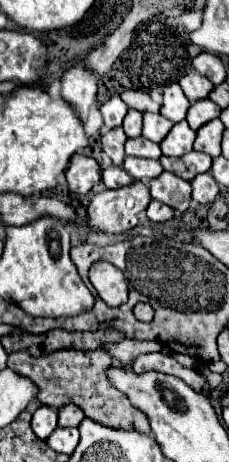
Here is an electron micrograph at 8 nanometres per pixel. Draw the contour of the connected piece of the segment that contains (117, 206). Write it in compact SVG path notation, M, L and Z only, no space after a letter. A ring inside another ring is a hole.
M135 181L133 185L129 187L119 187L119 189L107 189L107 191L101 191L97 195L91 197L85 213L87 213L87 225L97 231L97 233L125 233L129 229L133 229L139 219L137 215L147 209L151 201L151 193L149 189L141 183L141 181Z

